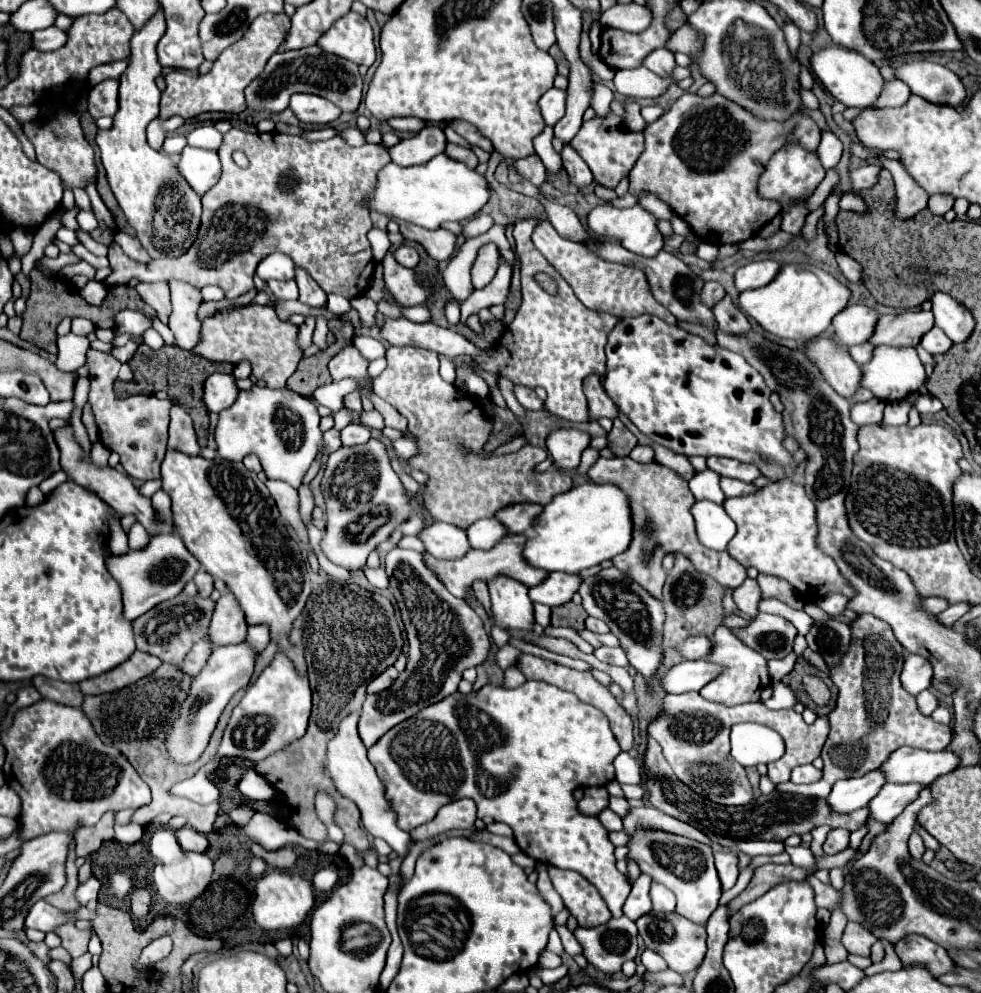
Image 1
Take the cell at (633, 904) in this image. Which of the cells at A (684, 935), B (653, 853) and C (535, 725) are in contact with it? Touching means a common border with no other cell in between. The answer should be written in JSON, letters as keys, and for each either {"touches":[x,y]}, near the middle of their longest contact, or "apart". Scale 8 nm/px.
{"A":{"touches":[643,914]},"B":{"touches":[648,876]},"C":{"touches":[626,899]}}

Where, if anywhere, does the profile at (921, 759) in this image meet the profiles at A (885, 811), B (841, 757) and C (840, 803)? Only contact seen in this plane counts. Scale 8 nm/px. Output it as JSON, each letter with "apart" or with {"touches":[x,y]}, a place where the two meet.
{"A":{"touches":[905,783]},"B":{"touches":[911,747]},"C":{"touches":[882,774]}}

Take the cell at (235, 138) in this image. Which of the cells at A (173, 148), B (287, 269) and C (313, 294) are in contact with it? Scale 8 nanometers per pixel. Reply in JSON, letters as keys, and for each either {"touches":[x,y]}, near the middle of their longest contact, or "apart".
{"A":"apart","B":{"touches":[274,253]},"C":{"touches":[313,279]}}

